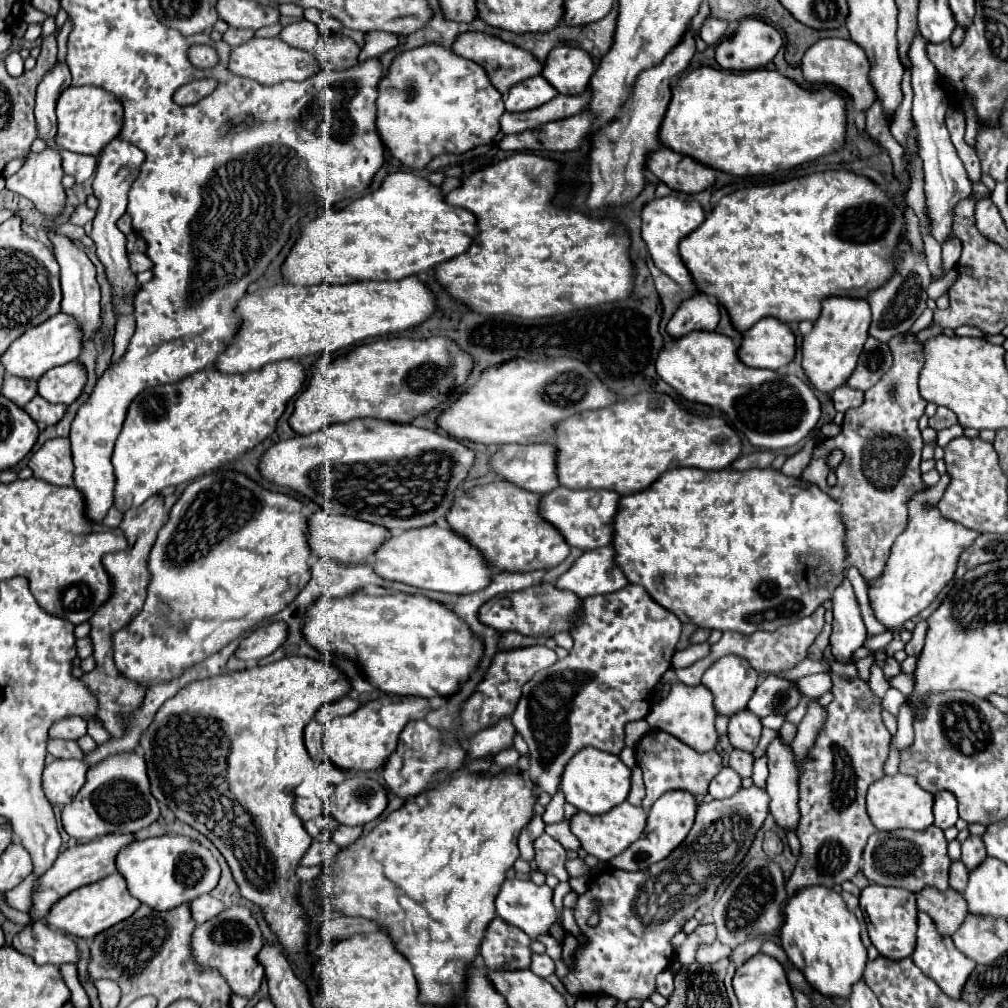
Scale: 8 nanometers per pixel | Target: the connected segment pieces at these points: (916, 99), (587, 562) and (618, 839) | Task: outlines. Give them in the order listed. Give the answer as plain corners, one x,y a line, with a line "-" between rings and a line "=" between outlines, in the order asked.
921,34
915,36
909,58
911,58
911,86
913,86
913,122
917,128
915,144
921,160
925,176
925,200
931,216
931,234
941,244
953,230
951,230
951,210
961,200
971,196
973,188
969,178
965,176
965,168
949,140
949,132
945,128
945,112
949,108
949,100
937,80
937,70
925,56
925,38
=
605,546
583,552
577,562
555,582
557,588
571,590
579,598
609,594
625,588
629,580
615,562
615,548
=
623,802
621,806
615,806
601,816
589,816
587,812
579,812
571,818
571,832
579,838
583,850
603,862
609,862
611,858
625,852
635,840
641,838
645,826
647,812
641,806
631,806
629,802

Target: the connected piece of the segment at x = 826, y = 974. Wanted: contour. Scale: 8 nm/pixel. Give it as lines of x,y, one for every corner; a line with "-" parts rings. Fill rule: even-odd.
825,886
803,888
793,896
785,908
787,920
781,928
781,948
787,952
793,966
803,972
807,982
823,996
847,1000
853,984
863,980
867,950
861,942
861,924
847,910
845,902
835,890

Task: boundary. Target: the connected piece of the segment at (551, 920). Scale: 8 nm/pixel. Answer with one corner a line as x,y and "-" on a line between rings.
517,878
505,880
503,886
501,886
501,892
497,894
497,900
495,900
497,914
505,922
521,928
531,940
535,940
535,938
539,938
543,934
549,934
549,928
557,922
557,914
555,914
551,896
553,896
553,890
549,886
545,886
545,884
537,886
531,880
517,880

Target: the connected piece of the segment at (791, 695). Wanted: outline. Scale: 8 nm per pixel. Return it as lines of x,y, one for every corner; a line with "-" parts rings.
769,676
757,686
747,708
759,718
765,718
769,714
785,714
793,710
799,704
799,700
801,692
791,680

